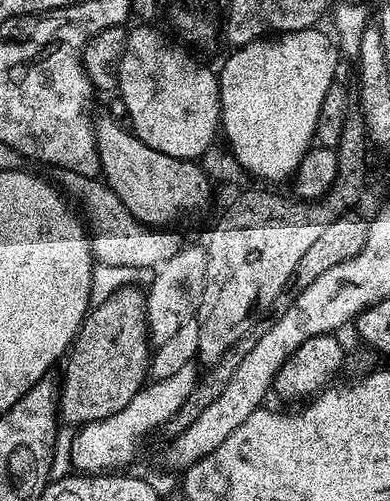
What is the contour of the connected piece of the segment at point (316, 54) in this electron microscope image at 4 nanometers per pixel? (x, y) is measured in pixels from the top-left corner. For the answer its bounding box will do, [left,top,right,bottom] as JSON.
[217,28,340,182]

